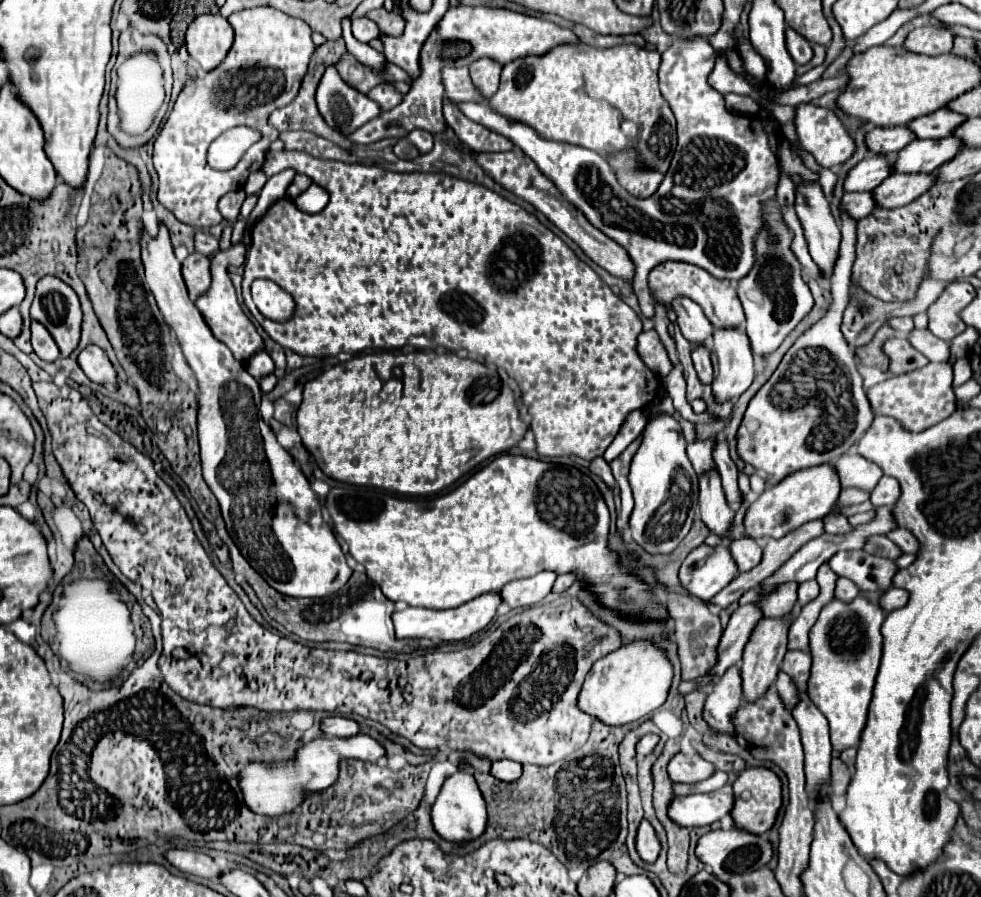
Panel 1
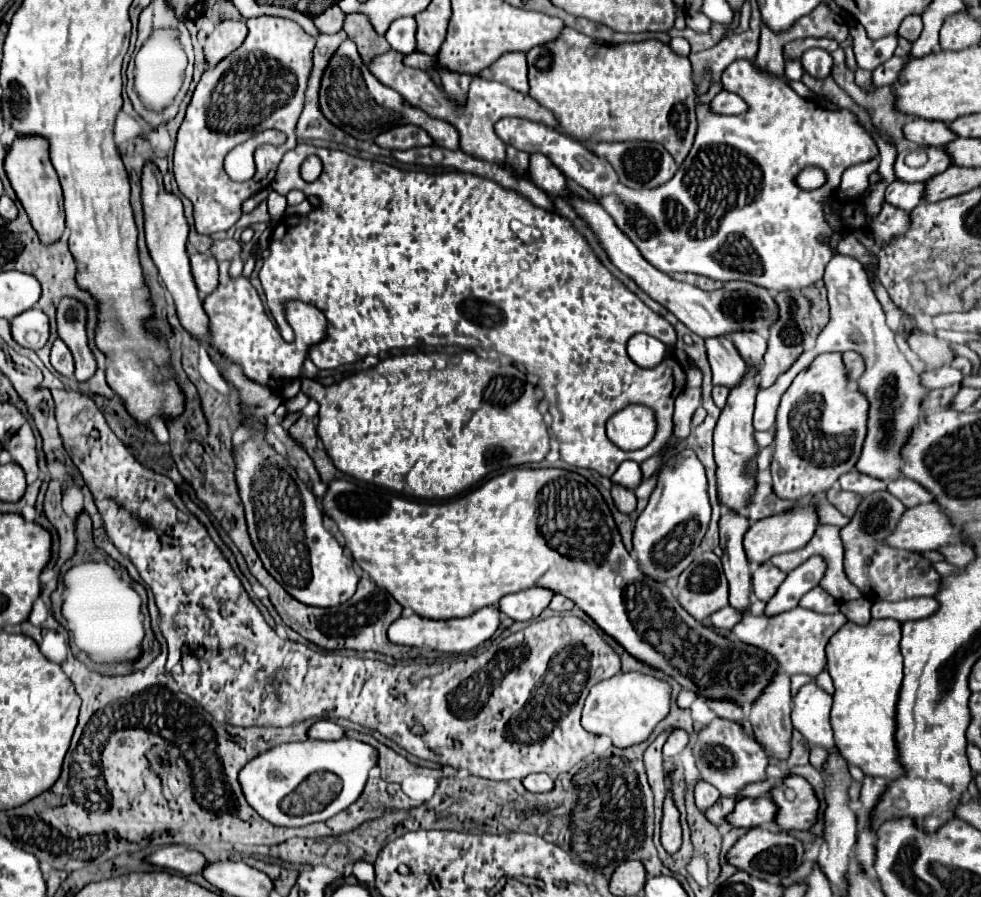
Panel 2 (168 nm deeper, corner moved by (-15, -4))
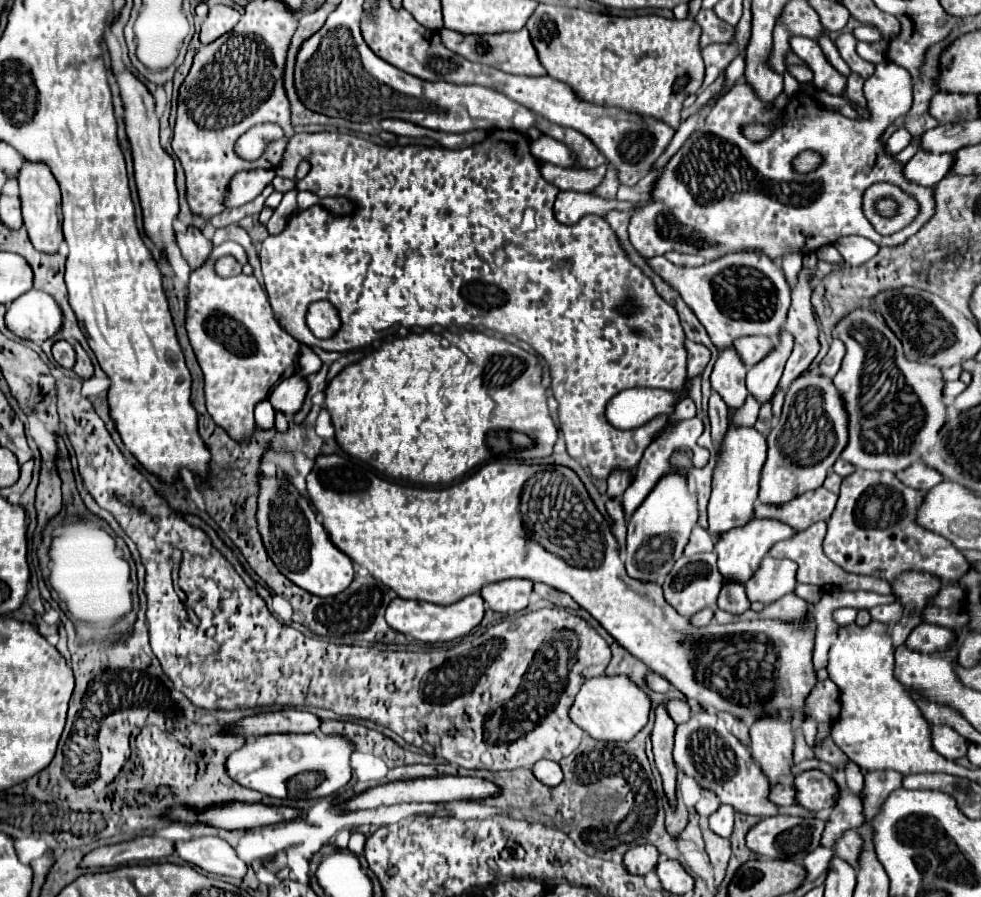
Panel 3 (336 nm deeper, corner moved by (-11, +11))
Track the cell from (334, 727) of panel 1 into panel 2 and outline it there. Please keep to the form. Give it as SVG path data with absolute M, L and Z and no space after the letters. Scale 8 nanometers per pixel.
M317 720L309 730L307 736L313 740L339 740L345 736L345 732L341 730L341 726L337 726L331 720Z

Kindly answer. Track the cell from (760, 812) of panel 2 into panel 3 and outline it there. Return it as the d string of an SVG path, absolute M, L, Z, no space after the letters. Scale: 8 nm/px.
M791 781L771 785L769 797L771 797L771 803L775 803L775 805L793 805L795 803L795 791L791 787Z

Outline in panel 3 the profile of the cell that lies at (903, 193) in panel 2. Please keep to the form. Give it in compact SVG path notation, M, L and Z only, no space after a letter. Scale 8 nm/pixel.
M917 151L913 159L905 165L903 175L907 181L915 181L923 187L933 187L937 185L951 169L953 165L953 153L927 153L927 151Z

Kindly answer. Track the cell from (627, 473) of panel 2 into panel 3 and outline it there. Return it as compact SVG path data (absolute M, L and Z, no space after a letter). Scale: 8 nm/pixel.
M613 469L613 473L607 477L607 483L609 483L607 495L609 497L621 497L625 493L625 489L631 485L631 481L633 481L633 471Z

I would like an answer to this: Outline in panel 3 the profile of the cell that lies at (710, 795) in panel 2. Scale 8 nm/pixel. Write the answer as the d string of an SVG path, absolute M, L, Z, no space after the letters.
M701 789L701 799L695 805L697 813L701 817L709 817L715 811L715 807L719 807L719 799L715 797L715 793L711 793L709 789Z

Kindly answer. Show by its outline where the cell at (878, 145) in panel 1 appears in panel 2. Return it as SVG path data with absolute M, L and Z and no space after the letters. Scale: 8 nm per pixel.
M915 118L905 124L905 138L917 146L923 144L949 144L957 138L957 134L941 120L925 120Z

